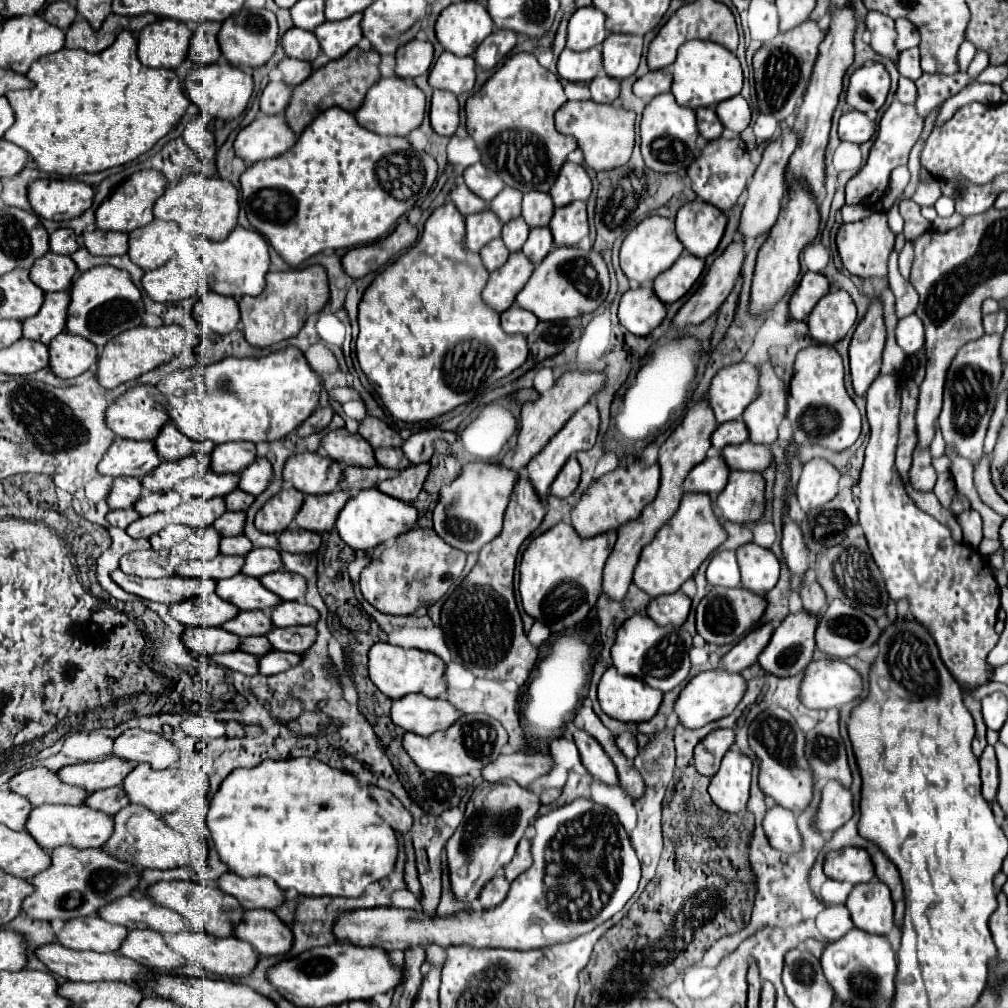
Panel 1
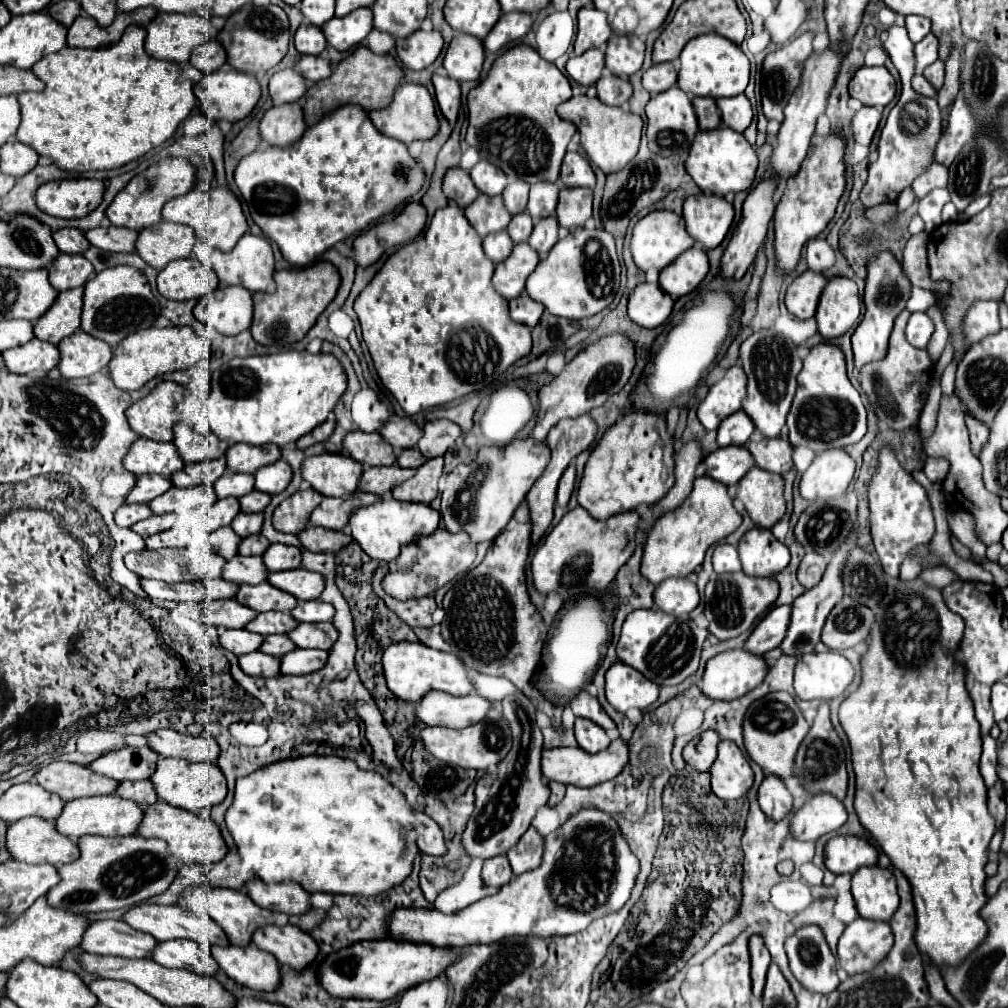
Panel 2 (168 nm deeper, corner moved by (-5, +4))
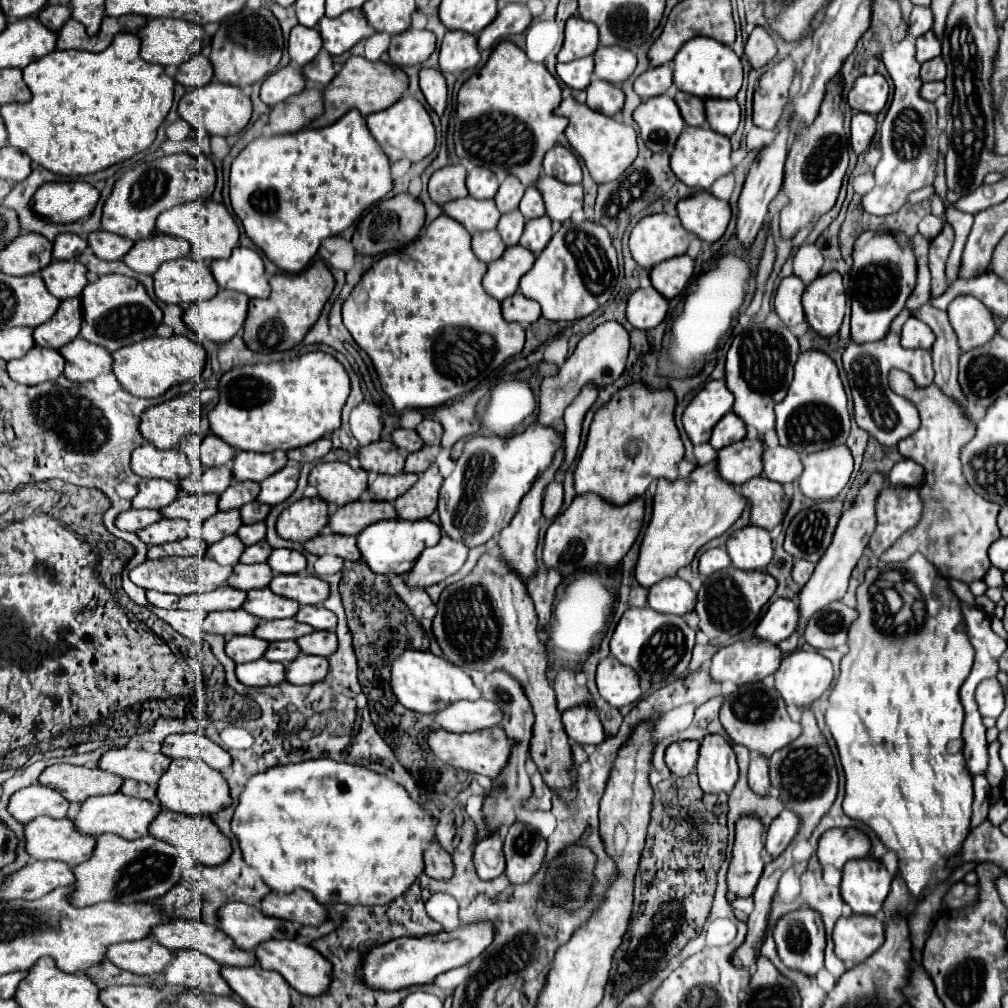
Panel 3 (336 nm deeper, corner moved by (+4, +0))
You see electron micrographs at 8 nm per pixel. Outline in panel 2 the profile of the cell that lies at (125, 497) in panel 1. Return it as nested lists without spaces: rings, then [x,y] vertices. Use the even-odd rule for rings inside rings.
[[[151,474],[137,476],[135,478],[135,486],[127,494],[125,502],[127,504],[143,504],[143,502],[149,502],[155,496],[163,494],[169,488],[171,488],[171,482],[167,478],[163,478],[163,476],[151,476]]]

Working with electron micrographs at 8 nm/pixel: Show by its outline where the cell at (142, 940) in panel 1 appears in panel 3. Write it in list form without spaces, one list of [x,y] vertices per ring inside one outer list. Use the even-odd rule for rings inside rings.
[[[178,952],[164,978],[172,988],[196,988],[216,996],[232,996],[232,988],[220,974],[220,964],[200,952]]]

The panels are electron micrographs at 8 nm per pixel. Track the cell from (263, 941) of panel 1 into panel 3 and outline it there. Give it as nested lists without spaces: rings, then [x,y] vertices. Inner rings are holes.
[[[270,940],[256,948],[256,958],[264,970],[274,970],[288,980],[288,984],[306,996],[320,996],[330,988],[332,982],[332,964],[318,954],[314,948],[300,944],[298,940]]]

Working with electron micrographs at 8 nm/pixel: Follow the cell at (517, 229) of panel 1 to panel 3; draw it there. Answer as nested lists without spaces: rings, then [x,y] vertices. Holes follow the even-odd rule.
[[[514,210],[510,214],[502,214],[502,218],[498,222],[498,232],[500,232],[506,246],[518,244],[522,230],[524,230],[524,224],[526,224],[526,218],[518,210]]]

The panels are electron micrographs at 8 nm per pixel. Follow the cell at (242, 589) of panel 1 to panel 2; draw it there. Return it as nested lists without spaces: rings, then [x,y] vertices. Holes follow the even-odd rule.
[[[267,580],[261,584],[239,584],[235,600],[253,608],[255,612],[267,612],[267,610],[289,612],[297,604],[295,596],[271,586]]]

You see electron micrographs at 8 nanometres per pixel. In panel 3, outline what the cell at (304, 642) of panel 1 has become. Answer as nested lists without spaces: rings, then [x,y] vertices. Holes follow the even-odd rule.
[[[316,630],[308,636],[298,638],[298,644],[304,654],[314,654],[314,656],[332,656],[338,648],[338,638],[336,632],[326,632],[326,630]]]

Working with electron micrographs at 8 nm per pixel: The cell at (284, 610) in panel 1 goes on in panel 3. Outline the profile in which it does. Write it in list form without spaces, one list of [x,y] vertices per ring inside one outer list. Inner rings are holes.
[[[300,606],[296,620],[310,624],[316,630],[336,630],[336,624],[338,624],[336,614],[326,610],[324,606]]]

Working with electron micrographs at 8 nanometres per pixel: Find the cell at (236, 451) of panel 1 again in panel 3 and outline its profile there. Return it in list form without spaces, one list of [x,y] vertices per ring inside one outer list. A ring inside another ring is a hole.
[[[282,450],[270,452],[270,454],[238,452],[232,462],[232,472],[234,472],[234,478],[240,482],[244,482],[244,480],[262,482],[264,478],[282,470],[286,466],[286,462],[288,462],[288,458],[286,458],[286,452],[282,452]]]

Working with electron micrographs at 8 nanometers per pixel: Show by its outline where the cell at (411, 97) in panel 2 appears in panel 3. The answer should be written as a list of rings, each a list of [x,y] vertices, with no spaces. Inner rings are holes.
[[[412,96],[398,100],[396,104],[392,104],[390,108],[386,108],[382,112],[370,114],[366,118],[366,122],[368,122],[368,130],[370,130],[372,138],[378,142],[378,146],[382,148],[382,152],[388,156],[388,160],[392,164],[402,158],[408,158],[412,164],[416,164],[416,162],[424,160],[426,156],[430,156],[434,150],[436,132],[434,132],[432,118],[428,116],[426,108]]]

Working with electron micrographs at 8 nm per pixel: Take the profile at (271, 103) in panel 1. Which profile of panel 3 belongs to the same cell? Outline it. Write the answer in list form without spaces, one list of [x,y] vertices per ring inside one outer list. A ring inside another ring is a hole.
[[[284,66],[278,72],[270,74],[264,82],[262,82],[262,90],[260,90],[260,98],[264,104],[268,106],[276,106],[278,102],[302,92],[306,88],[306,78],[302,74],[302,70],[296,70],[294,66]]]

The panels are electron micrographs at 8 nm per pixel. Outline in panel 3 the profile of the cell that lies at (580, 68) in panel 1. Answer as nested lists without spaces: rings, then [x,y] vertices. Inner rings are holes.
[[[592,56],[588,58],[578,58],[578,60],[572,60],[568,64],[558,64],[558,76],[560,80],[568,86],[568,88],[574,88],[574,90],[584,90],[590,80],[592,80],[592,70],[594,70],[594,60]]]

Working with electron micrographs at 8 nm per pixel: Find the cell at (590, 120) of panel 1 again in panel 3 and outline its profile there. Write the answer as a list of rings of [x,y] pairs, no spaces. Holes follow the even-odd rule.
[[[564,98],[562,104],[554,110],[558,116],[566,116],[570,120],[568,128],[566,128],[566,138],[570,142],[570,146],[580,154],[580,158],[584,160],[592,180],[596,184],[604,184],[604,182],[612,182],[618,176],[622,176],[622,172],[636,160],[638,156],[638,144],[636,144],[636,132],[634,128],[616,122],[614,118],[602,116],[600,112],[588,108],[586,104],[578,104],[574,98]]]

